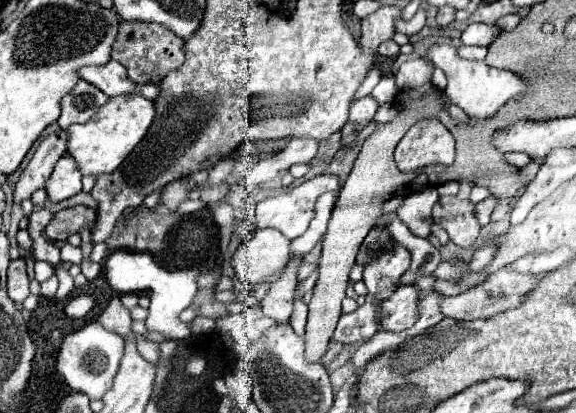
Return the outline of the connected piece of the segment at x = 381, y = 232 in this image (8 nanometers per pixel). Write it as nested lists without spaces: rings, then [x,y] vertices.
[[[372,227],[368,237],[362,241],[360,245],[360,251],[358,251],[358,257],[356,257],[356,265],[370,265],[372,261],[376,261],[376,257],[382,253],[382,251],[390,251],[390,247],[394,245],[396,241],[390,237],[388,229],[382,227]]]

